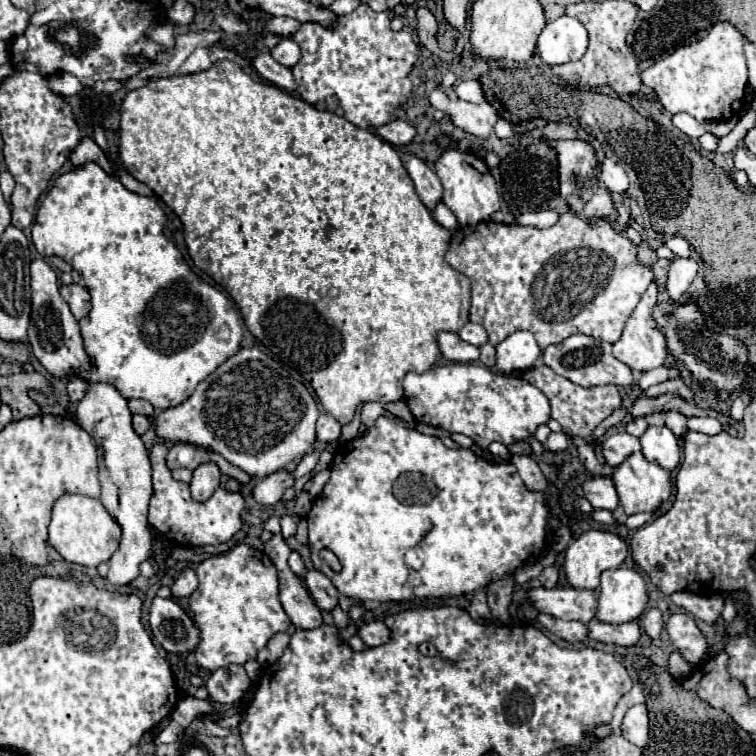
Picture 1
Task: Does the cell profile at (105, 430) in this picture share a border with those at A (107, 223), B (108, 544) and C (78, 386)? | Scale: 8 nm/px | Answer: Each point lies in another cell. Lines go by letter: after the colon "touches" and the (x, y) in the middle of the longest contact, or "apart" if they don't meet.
A: touches (111, 385)
B: touches (117, 524)
C: touches (85, 393)

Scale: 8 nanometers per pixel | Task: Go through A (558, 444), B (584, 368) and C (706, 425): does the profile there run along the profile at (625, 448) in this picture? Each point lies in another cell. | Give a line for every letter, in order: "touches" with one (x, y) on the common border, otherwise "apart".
A: apart
B: apart
C: apart

